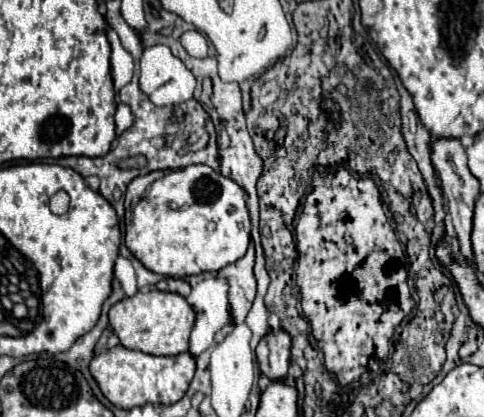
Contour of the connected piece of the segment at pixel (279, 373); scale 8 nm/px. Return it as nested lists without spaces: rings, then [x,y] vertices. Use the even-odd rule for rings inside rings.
[[[285,331],[265,335],[255,349],[259,369],[271,381],[285,381],[291,363],[291,337]]]

